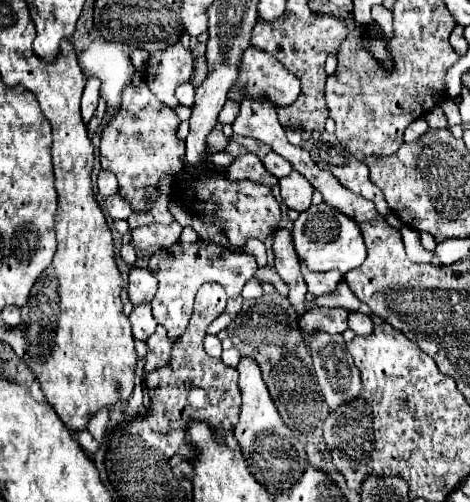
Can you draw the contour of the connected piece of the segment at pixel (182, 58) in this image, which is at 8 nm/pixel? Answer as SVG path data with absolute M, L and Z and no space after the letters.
M181 44L167 46L165 50L157 50L149 58L147 66L147 86L149 90L169 108L179 106L175 96L177 86L189 82L193 74L193 58L191 52Z

